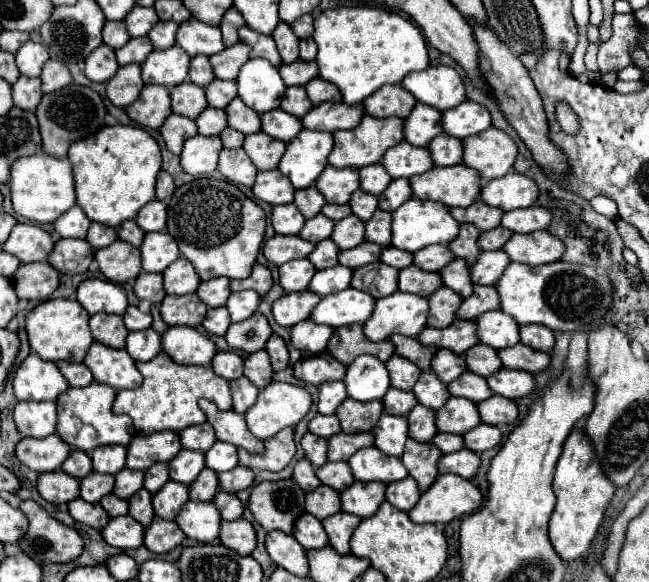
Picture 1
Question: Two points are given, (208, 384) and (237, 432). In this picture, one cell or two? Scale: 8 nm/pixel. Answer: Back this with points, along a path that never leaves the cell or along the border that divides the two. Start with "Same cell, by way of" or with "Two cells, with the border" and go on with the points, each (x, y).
Two cells, with the border (206, 422), (207, 416), (198, 404), (202, 398), (212, 401), (222, 410), (231, 410), (232, 408)

